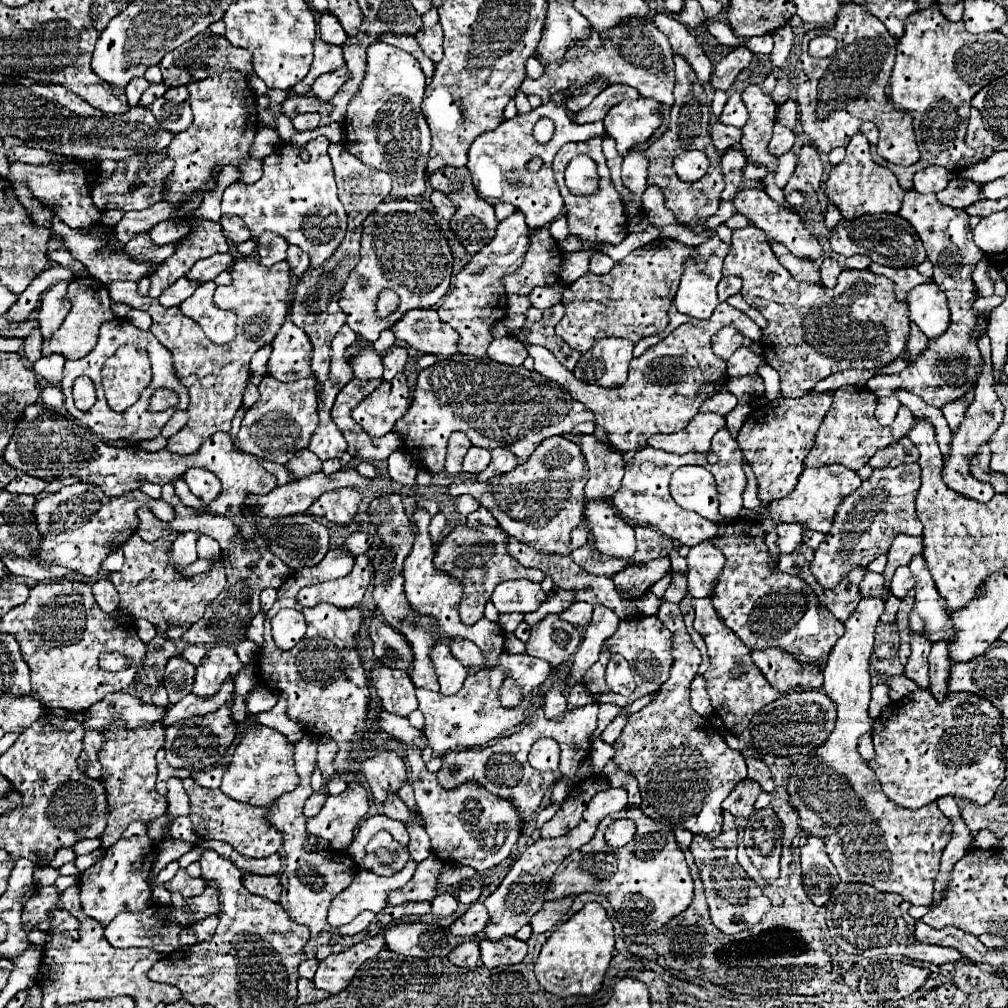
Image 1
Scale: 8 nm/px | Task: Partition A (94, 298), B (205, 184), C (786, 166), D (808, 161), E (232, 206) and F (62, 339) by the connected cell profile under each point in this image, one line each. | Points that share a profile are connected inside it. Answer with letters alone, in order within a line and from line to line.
A F
B
C
D
E

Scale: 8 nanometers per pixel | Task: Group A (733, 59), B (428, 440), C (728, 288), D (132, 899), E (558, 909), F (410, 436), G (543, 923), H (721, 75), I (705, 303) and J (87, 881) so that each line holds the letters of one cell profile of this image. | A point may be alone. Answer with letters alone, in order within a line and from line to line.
A H
B F
C
D J
E G
I

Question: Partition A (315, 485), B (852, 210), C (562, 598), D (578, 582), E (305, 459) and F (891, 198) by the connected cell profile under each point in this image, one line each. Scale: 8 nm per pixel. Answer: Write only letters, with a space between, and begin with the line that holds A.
A
B F
C
D
E

